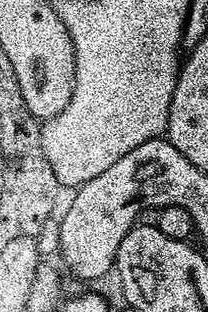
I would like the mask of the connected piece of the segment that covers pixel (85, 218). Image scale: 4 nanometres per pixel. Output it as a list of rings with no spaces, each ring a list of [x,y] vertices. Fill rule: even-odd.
[[[95,178],[80,186],[73,194],[74,198],[60,218],[58,254],[76,277],[96,280],[111,273],[115,267],[117,250],[135,222],[130,218],[108,218],[108,214],[120,212],[108,212],[108,208],[96,206]]]

